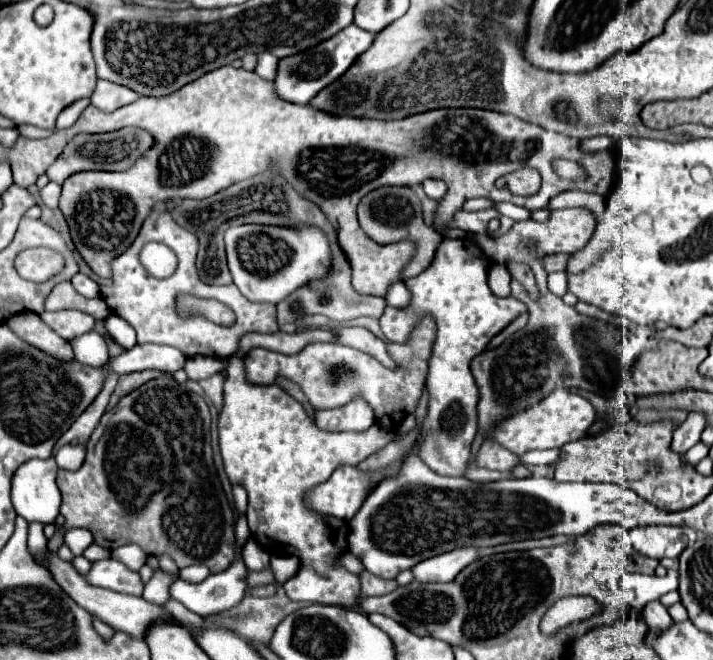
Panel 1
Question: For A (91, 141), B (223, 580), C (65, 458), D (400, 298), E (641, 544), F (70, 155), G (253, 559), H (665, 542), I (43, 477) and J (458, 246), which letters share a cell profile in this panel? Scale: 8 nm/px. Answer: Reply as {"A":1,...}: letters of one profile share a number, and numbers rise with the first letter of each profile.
{"A":1,"B":2,"C":3,"D":4,"E":5,"F":1,"G":6,"H":5,"I":7,"J":8}

